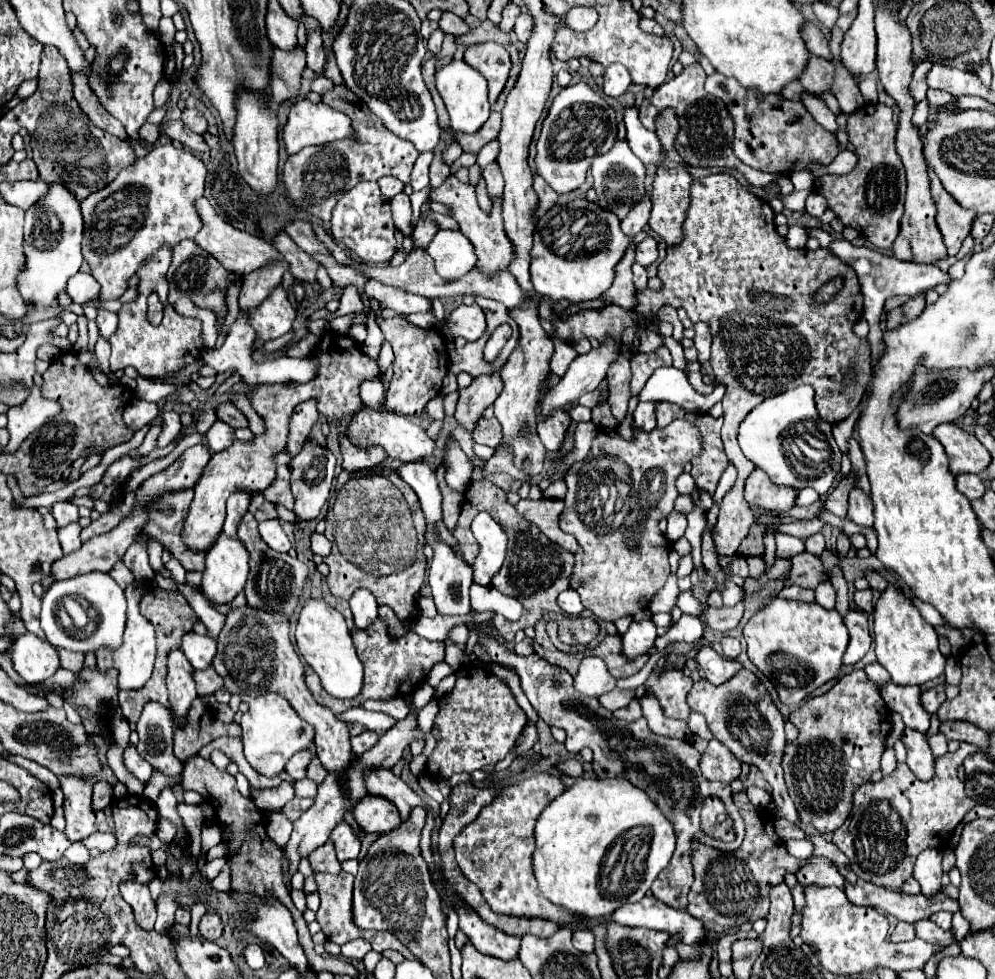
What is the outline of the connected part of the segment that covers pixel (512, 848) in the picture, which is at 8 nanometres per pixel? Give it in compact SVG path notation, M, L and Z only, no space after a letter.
M532 772L518 784L510 784L498 790L494 800L484 806L474 822L470 822L454 838L456 862L462 874L474 882L490 908L496 914L518 916L518 918L544 918L552 920L558 926L578 924L580 914L570 914L562 906L554 906L538 888L532 870L532 852L534 852L534 824L540 812L566 790L564 782L558 776L548 772Z

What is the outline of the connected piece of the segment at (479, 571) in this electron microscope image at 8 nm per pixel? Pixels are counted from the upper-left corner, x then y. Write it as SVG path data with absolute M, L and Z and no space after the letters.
M480 512L474 518L472 532L480 544L480 554L472 566L474 568L474 582L488 586L492 576L500 570L500 566L504 562L508 538L506 538L506 532L498 526L498 522L486 512Z

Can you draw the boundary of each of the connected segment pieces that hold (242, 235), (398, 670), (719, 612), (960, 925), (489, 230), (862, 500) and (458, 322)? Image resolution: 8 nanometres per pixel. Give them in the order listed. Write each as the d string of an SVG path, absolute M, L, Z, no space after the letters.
M200 198L196 202L196 208L200 212L200 218L202 218L202 228L200 232L196 234L194 242L198 246L202 246L206 252L210 252L218 262L222 262L222 266L226 270L232 270L232 272L240 272L240 274L250 274L270 262L278 262L282 260L282 254L278 254L278 250L268 244L266 240L258 238L258 236L252 236L244 230L238 230L238 228L232 228L230 224L226 224L218 214L216 210L210 206L210 202L206 198Z
M380 618L368 630L354 630L352 640L354 640L358 658L364 664L364 688L356 698L352 698L352 700L332 698L330 694L324 692L324 688L320 684L320 678L314 674L314 670L310 666L304 668L304 680L306 680L308 690L314 694L318 704L328 706L334 714L342 714L348 708L362 706L362 702L370 700L370 698L372 700L388 700L392 696L406 696L406 694L416 692L424 684L430 668L444 658L444 642L430 642L430 640L418 636L412 630L408 630L402 638L392 640L388 636L386 622L380 620Z
M738 602L734 608L726 608L726 606L722 606L722 608L708 608L704 624L708 624L710 630L728 632L728 630L738 626L742 614L744 614L744 602Z
M956 912L953 914L952 918L952 930L954 935L957 936L955 939L958 942L968 934L970 929L969 922L962 916L961 912Z
M450 176L442 186L432 190L430 200L444 202L444 204L452 206L452 212L454 212L452 218L460 224L462 234L466 234L470 238L470 242L474 244L476 256L478 256L476 266L482 272L496 272L496 270L506 270L508 268L514 254L512 254L512 244L510 244L510 240L508 240L508 236L504 234L504 228L502 228L502 214L500 214L500 202L498 200L492 200L494 208L492 208L490 214L482 212L478 202L476 202L476 186L462 184L462 182L458 182L456 176Z
M850 490L850 506L848 506L848 518L862 526L872 526L872 500L868 494L862 494L862 490Z
M478 304L458 306L448 318L448 328L450 328L454 338L462 336L468 342L478 340L486 330L486 320L484 320L482 308Z

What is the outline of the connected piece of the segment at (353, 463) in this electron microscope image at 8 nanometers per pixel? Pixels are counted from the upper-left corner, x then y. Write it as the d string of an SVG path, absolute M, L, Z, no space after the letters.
M340 432L340 450L342 450L342 468L350 474L356 472L380 472L382 462L388 458L386 450L382 448L358 448L350 442L350 438Z

